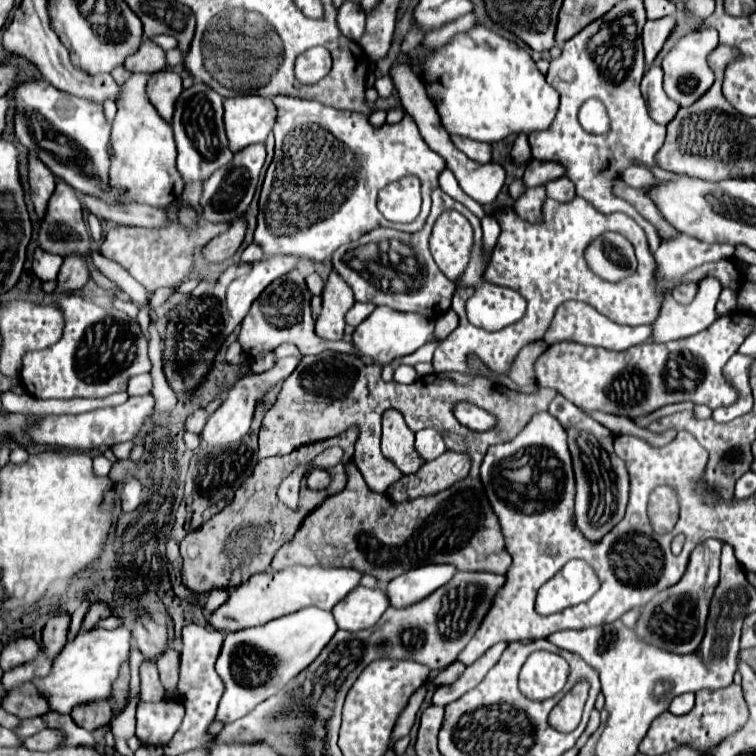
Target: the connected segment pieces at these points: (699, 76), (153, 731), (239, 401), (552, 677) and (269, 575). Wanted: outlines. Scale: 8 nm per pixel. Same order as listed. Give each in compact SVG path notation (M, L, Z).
M701 29L691 31L683 39L677 41L677 45L665 55L663 59L663 71L665 71L665 93L677 101L681 107L693 105L713 83L713 73L707 65L707 55L717 47L717 31L715 29Z
M167 697L159 703L139 703L137 739L143 745L167 745L181 727L185 703L181 697Z
M287 357L287 359L279 359L273 369L265 371L265 373L257 373L257 375L245 375L243 379L239 379L233 389L227 393L227 399L221 403L221 407L209 417L201 437L207 446L227 448L227 445L237 445L243 439L243 435L249 431L253 413L257 409L259 403L263 403L265 393L269 393L269 389L273 389L273 385L277 385L277 381L283 381L285 377L289 377L293 373L293 369L297 367L297 359L295 357Z
M535 651L525 661L525 669L519 675L519 689L529 699L549 699L559 693L567 681L569 669L561 655L549 651Z
M289 567L285 571L255 573L229 593L229 599L209 617L209 625L217 631L241 631L245 627L265 625L271 619L295 613L303 607L319 607L331 611L351 589L359 585L361 573L355 569L329 569L329 567Z

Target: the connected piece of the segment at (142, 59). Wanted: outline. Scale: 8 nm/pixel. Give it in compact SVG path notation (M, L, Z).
M147 37L141 43L141 49L137 49L137 53L129 55L125 59L125 69L131 73L155 73L165 69L165 51L161 47L157 47L153 41L149 41Z

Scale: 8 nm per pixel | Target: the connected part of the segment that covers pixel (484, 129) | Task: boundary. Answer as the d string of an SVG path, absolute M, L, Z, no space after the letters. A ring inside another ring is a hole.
M487 27L459 33L437 53L425 57L421 79L427 93L437 99L437 113L449 133L495 143L511 133L545 131L553 123L559 93L545 81L525 49Z

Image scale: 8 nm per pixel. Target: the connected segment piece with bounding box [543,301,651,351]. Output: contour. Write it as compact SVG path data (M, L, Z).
M567 301L563 303L543 341L547 345L551 343L557 343L557 341L577 341L577 343L583 343L583 345L593 345L593 347L605 347L605 349L613 349L613 351L623 351L623 349L629 349L633 345L639 345L639 343L645 343L645 341L651 341L651 325L639 325L639 327L625 327L625 325L619 325L615 321L609 321L607 317L603 317L601 313L597 313L591 305L587 303L579 303L579 301Z

